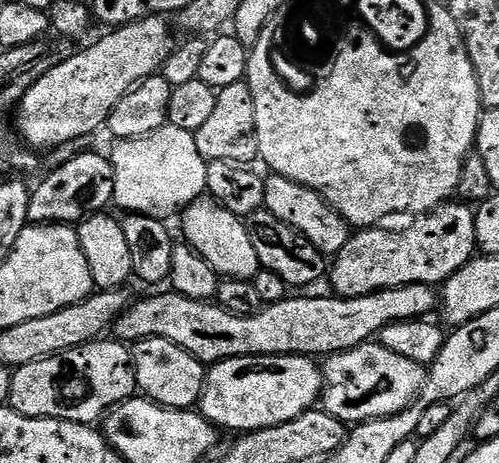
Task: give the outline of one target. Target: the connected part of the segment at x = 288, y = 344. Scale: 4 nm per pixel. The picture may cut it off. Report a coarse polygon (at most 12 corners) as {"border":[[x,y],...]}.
{"border":[[427,283],[350,299],[286,297],[254,315],[168,294],[112,334],[166,339],[206,365],[338,355],[432,316]]}

